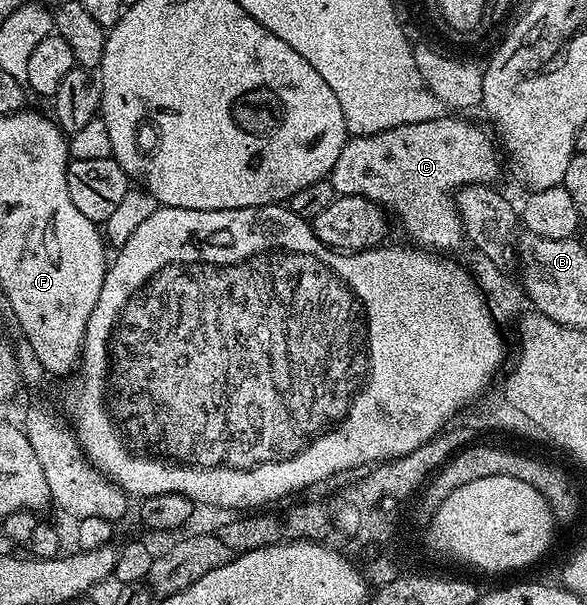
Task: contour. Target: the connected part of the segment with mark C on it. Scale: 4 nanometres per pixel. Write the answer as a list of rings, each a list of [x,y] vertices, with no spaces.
[[[441,116],[418,124],[402,124],[377,134],[349,137],[342,152],[338,152],[330,175],[337,195],[360,194],[383,206],[389,215],[404,214],[407,241],[429,252],[456,250],[466,241],[456,211],[456,191],[461,186],[495,183],[500,166],[502,170],[497,147],[487,129],[479,130],[464,116],[448,117],[452,118]]]

